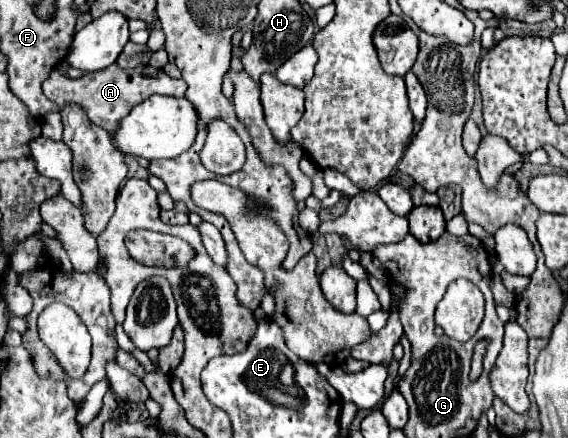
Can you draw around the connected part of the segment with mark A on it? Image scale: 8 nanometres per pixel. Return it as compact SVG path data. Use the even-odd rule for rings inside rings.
M113 63L103 71L87 73L79 79L69 79L61 75L57 69L53 69L51 75L43 81L43 93L59 109L63 109L65 105L81 105L81 109L87 109L89 119L107 131L113 131L119 125L121 117L125 117L129 109L133 109L147 97L155 93L161 93L167 97L183 97L185 91L187 91L187 85L183 79L173 79L165 75L163 69L155 69L151 65L135 67L135 69L121 69L119 65Z

